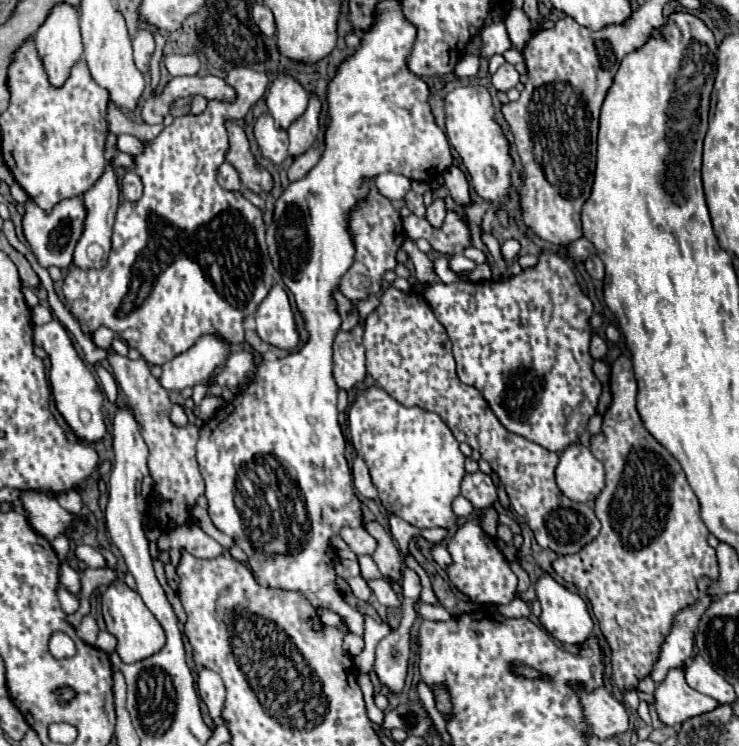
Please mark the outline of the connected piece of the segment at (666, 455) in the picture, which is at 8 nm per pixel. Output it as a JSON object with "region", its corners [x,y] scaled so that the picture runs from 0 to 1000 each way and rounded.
{"region":[[[839,477],[828,488],[828,544],[817,555],[815,579],[801,584],[801,609],[820,627],[820,651],[806,668],[806,692],[815,700],[815,710],[806,724],[790,732],[779,743],[766,743],[750,751],[750,764],[769,780],[779,783],[788,796],[796,799],[801,818],[812,834],[815,850],[825,866],[828,912],[839,925],[861,922],[863,912],[874,909],[882,890],[890,882],[893,863],[909,842],[909,828],[917,818],[936,810],[947,796],[942,777],[958,772],[972,777],[974,764],[969,756],[969,737],[958,729],[958,708],[947,697],[947,673],[936,660],[926,630],[917,617],[871,574],[861,550],[863,512],[858,507],[855,485]]]}

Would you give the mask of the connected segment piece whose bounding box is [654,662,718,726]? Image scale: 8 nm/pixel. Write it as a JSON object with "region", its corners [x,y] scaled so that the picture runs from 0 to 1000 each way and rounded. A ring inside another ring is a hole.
{"region":[[[926,887],[926,893],[909,895],[899,914],[888,920],[885,949],[901,973],[923,971],[926,965],[961,954],[963,949],[972,946],[972,941],[963,938],[961,933],[953,933],[939,922],[931,922],[931,914],[926,912],[928,893],[931,887]]]}

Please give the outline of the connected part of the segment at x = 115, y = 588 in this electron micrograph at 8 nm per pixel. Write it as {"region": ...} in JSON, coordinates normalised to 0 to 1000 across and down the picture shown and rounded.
{"region":[[[157,777],[146,786],[146,791],[138,796],[138,826],[143,834],[143,845],[160,858],[157,874],[162,877],[165,887],[179,890],[179,887],[189,887],[211,874],[217,874],[217,869],[222,866],[222,845],[217,839],[217,834],[206,826],[206,820],[198,815],[198,810],[192,807],[187,794],[179,794],[165,777]]]}

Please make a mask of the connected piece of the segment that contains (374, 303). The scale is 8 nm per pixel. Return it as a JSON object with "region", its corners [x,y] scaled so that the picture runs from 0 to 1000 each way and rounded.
{"region":[[[501,397],[498,402],[493,402],[493,405],[484,405],[484,421],[487,421],[487,434],[493,434],[493,429],[498,426],[498,421],[503,421],[509,413],[512,413],[512,408],[514,408],[514,402],[512,402],[512,397]]]}

